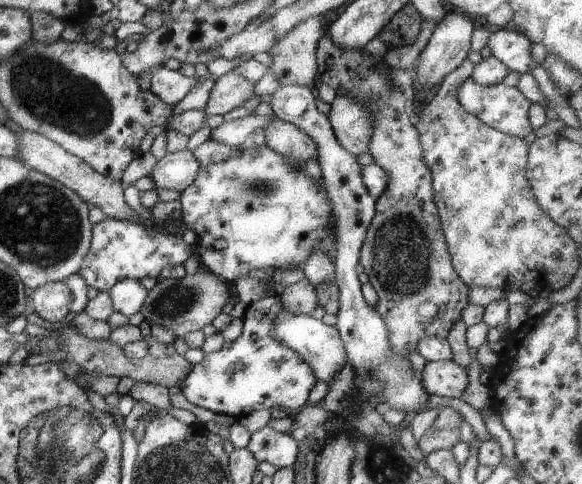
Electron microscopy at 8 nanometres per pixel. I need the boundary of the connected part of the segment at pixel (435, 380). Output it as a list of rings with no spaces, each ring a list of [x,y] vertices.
[[[451,360],[427,361],[422,376],[427,393],[440,397],[461,399],[469,384],[465,368]]]

